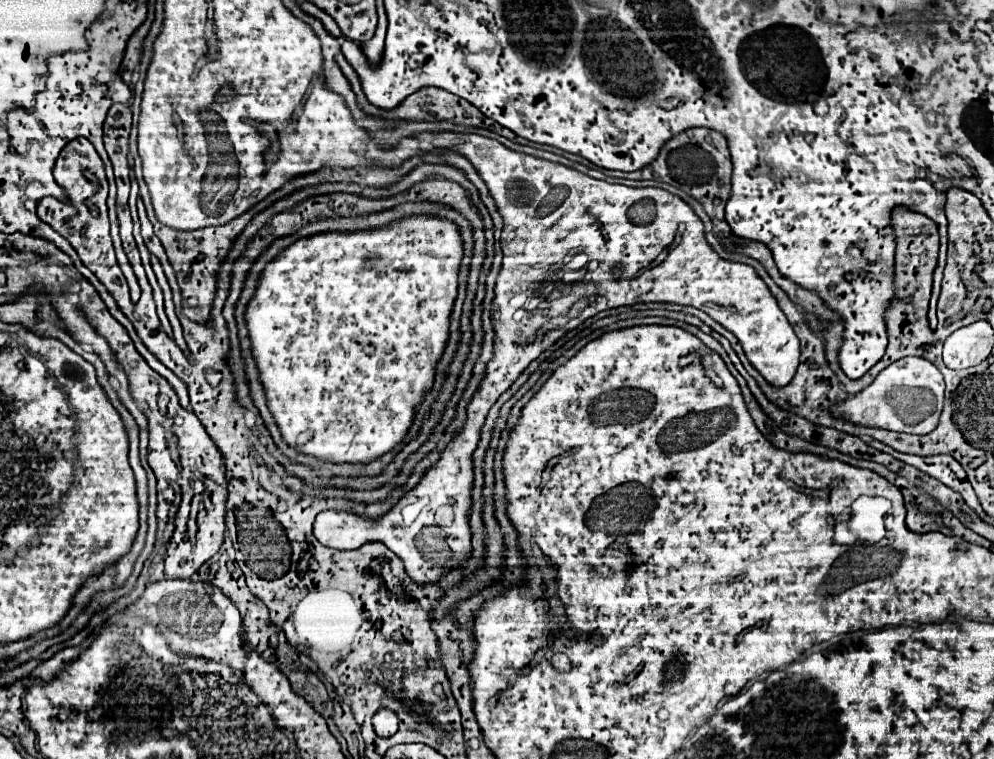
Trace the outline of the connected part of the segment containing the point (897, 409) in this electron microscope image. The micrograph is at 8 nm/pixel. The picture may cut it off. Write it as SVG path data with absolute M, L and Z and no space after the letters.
M908 356L884 368L876 376L876 380L862 392L848 398L846 402L836 404L834 416L848 418L854 424L862 426L874 426L908 434L928 434L938 426L942 402L944 402L944 378L940 370L926 358Z

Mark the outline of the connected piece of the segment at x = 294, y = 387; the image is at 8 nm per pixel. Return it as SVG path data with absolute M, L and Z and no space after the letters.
M412 214L394 220L382 228L370 230L340 230L320 232L314 236L298 238L284 248L272 262L266 264L258 276L254 296L246 306L246 328L252 344L252 356L264 386L268 410L282 434L282 440L300 454L308 454L332 464L370 464L372 460L394 450L414 424L416 406L420 406L430 392L436 378L436 364L440 362L450 336L450 316L458 296L458 272L464 258L464 242L460 226L448 218L434 214Z

